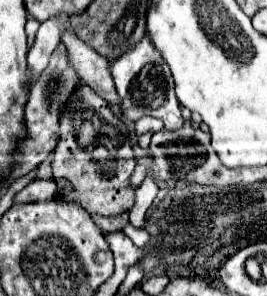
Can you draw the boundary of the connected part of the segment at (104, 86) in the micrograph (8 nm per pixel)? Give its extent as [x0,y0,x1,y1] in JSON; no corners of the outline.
[62,30,120,106]

